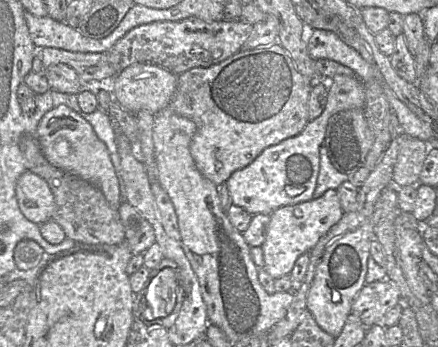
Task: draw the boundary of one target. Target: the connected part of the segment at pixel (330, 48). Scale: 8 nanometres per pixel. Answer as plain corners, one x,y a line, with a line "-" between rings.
315,29
307,42
307,51
314,60
330,59
349,67
361,81
378,78
378,69
332,31

